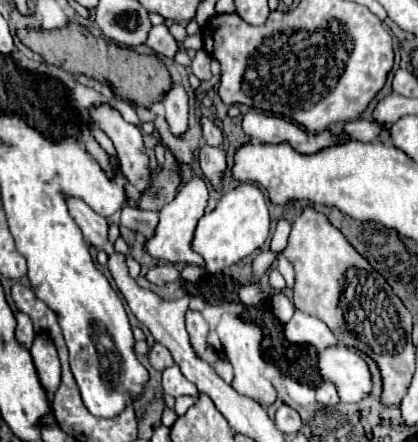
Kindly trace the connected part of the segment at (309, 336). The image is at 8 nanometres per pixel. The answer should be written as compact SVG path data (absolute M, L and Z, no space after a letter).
M295 310L293 318L285 324L283 334L285 334L285 338L289 342L311 344L317 350L319 348L327 348L331 344L337 344L337 338L333 336L333 332L327 328L325 322L321 322L319 318L307 316L301 310Z

